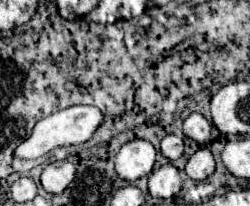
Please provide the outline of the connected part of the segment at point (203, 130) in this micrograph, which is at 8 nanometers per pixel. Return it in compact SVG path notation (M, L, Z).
M191 113L191 115L185 119L185 123L183 123L183 133L185 133L189 139L193 139L193 141L197 141L197 143L203 145L203 143L209 141L211 123L209 123L203 115Z

